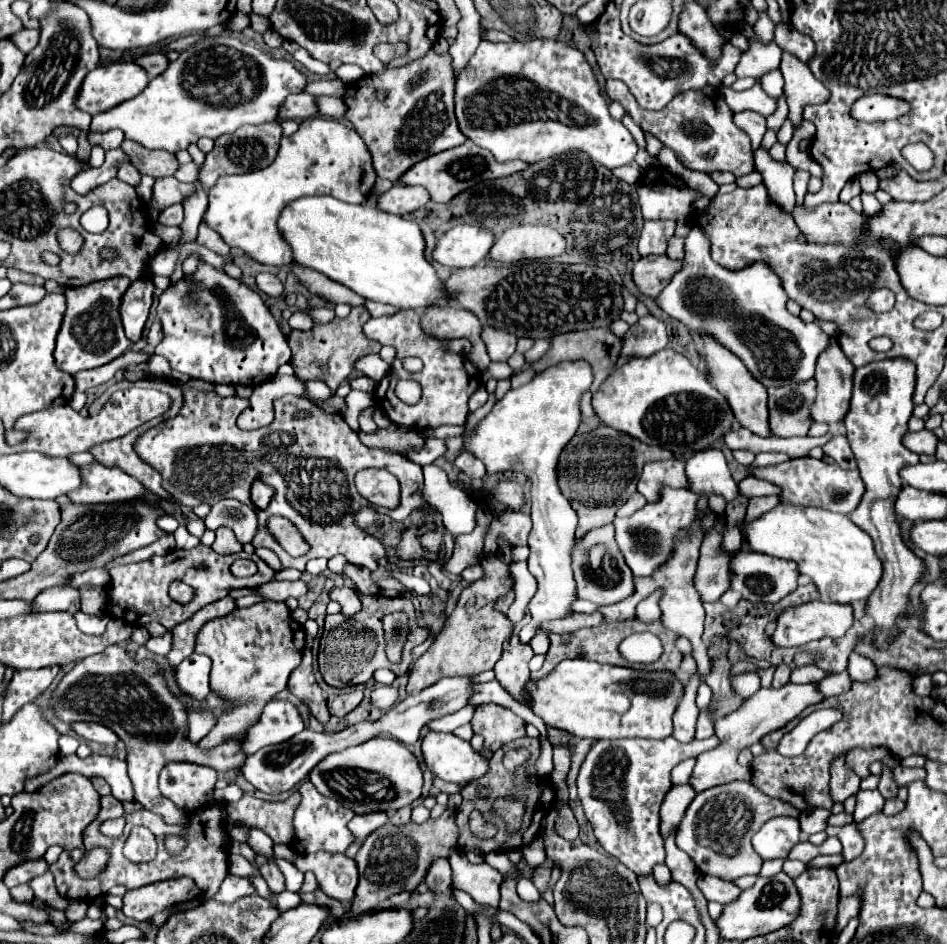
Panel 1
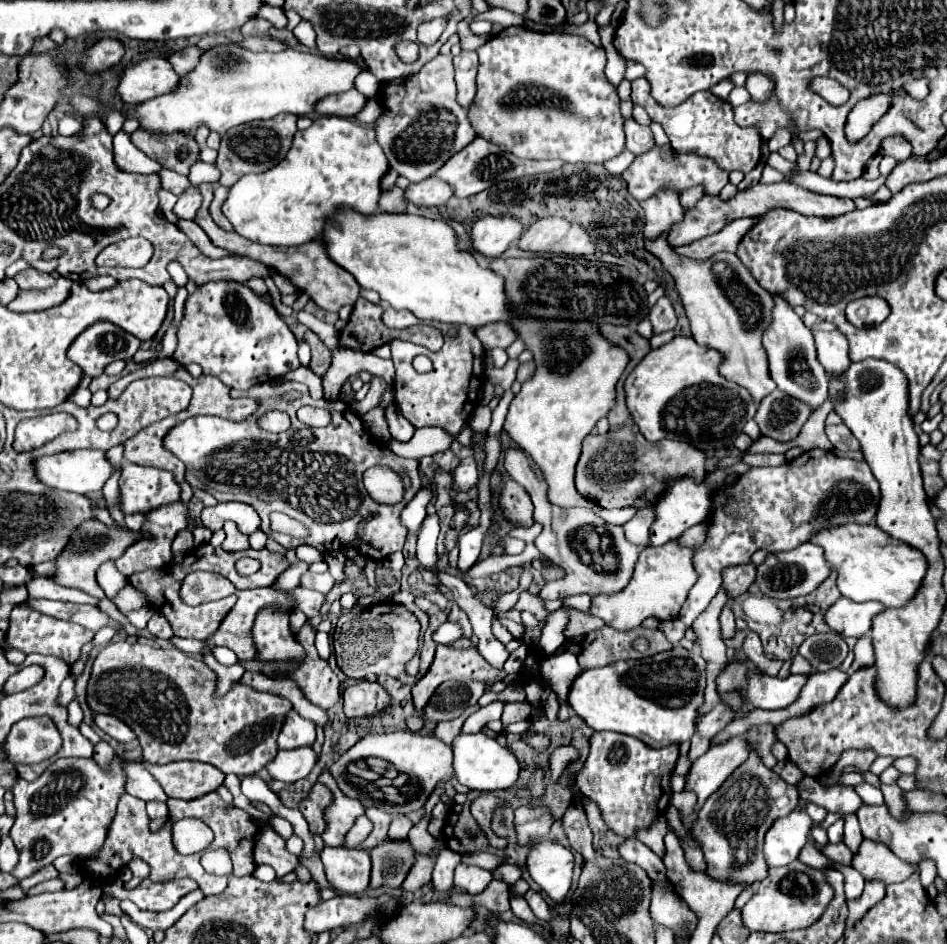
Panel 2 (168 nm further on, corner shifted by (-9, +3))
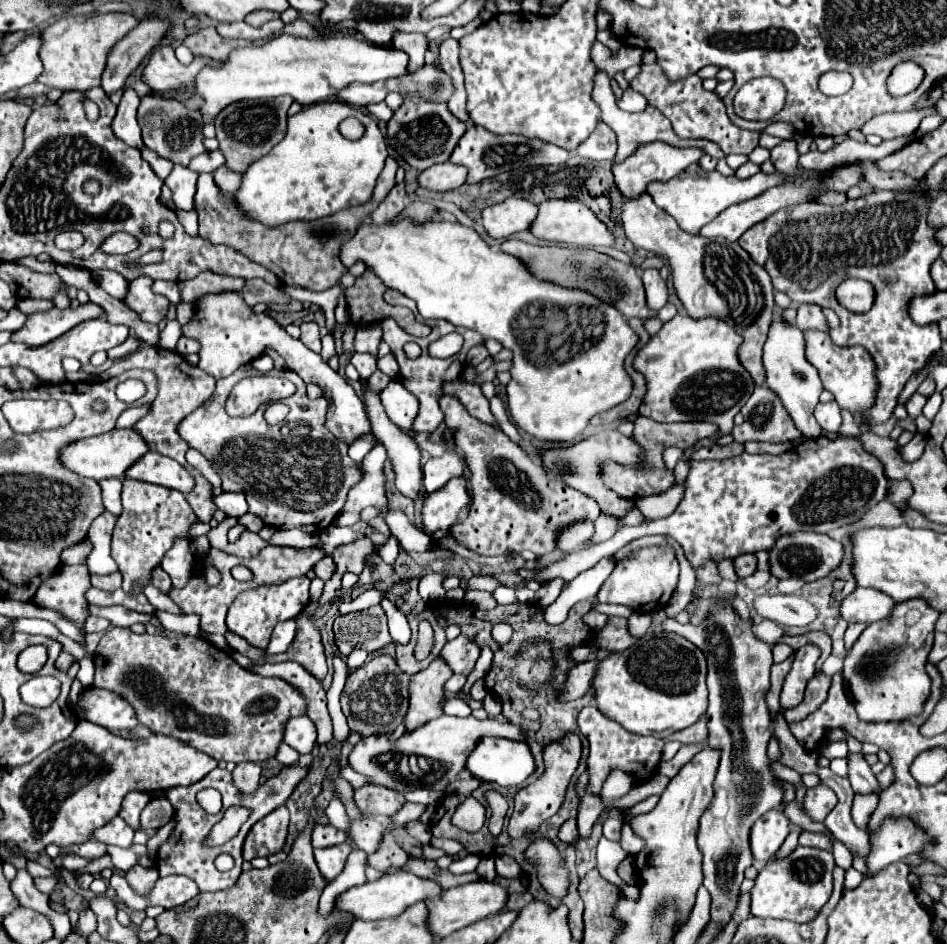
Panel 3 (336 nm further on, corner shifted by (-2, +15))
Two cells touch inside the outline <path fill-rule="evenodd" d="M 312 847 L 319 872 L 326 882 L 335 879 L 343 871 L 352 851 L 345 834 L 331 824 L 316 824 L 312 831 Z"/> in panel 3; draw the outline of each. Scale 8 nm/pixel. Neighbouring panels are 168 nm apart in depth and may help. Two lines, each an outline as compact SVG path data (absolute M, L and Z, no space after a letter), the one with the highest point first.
M316 824L312 831L312 847L326 848L337 844L346 843L346 836L333 825L321 826Z
M347 842L333 847L314 848L314 859L321 876L325 877L326 882L335 879L343 871L351 851Z

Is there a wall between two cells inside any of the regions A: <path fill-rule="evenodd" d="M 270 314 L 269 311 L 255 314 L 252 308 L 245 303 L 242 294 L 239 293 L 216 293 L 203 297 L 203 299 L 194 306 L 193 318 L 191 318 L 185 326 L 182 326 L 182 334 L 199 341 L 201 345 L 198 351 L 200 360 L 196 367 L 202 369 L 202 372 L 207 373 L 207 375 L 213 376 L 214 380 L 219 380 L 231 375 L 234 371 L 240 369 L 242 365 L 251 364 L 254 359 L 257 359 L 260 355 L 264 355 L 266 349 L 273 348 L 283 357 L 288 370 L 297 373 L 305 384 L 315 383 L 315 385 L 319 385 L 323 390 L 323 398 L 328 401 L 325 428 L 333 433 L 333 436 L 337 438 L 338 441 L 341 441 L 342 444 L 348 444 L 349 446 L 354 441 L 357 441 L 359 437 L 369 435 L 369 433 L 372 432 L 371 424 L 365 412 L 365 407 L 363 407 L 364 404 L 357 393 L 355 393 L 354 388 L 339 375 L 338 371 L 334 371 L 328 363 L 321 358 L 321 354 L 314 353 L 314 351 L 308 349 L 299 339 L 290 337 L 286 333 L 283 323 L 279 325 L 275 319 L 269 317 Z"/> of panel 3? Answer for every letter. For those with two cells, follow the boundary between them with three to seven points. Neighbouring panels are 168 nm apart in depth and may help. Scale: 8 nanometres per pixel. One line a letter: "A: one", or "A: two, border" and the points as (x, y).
A: one

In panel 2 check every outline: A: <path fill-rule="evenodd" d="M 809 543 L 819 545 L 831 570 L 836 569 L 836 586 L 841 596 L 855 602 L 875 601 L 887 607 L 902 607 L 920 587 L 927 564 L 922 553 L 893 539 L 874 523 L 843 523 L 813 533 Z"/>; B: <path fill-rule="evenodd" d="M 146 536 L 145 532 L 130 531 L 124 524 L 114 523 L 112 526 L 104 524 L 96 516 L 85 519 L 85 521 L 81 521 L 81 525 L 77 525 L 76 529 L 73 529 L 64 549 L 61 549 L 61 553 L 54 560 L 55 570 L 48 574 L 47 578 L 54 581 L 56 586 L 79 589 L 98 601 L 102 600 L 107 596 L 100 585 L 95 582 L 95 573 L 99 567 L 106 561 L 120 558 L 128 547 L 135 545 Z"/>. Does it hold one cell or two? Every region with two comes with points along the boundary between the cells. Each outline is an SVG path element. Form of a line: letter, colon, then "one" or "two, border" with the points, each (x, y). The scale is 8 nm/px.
A: one
B: one

